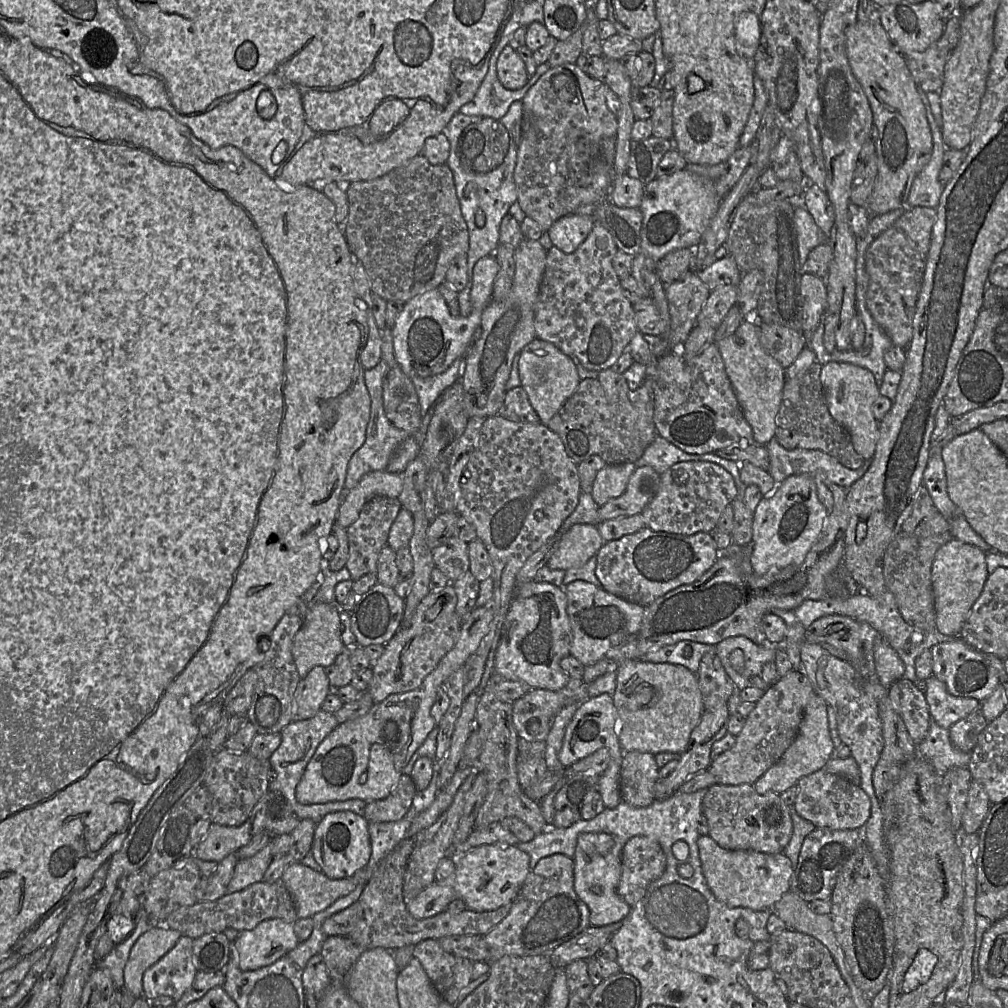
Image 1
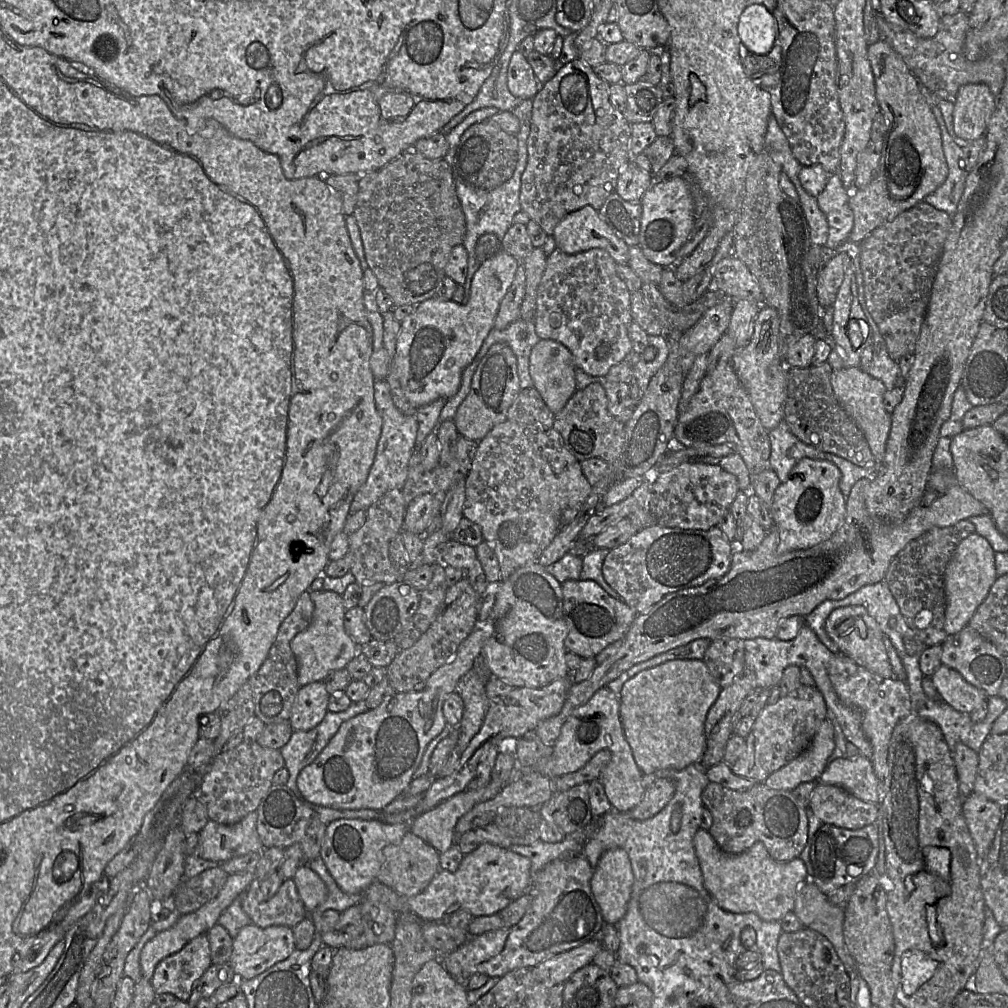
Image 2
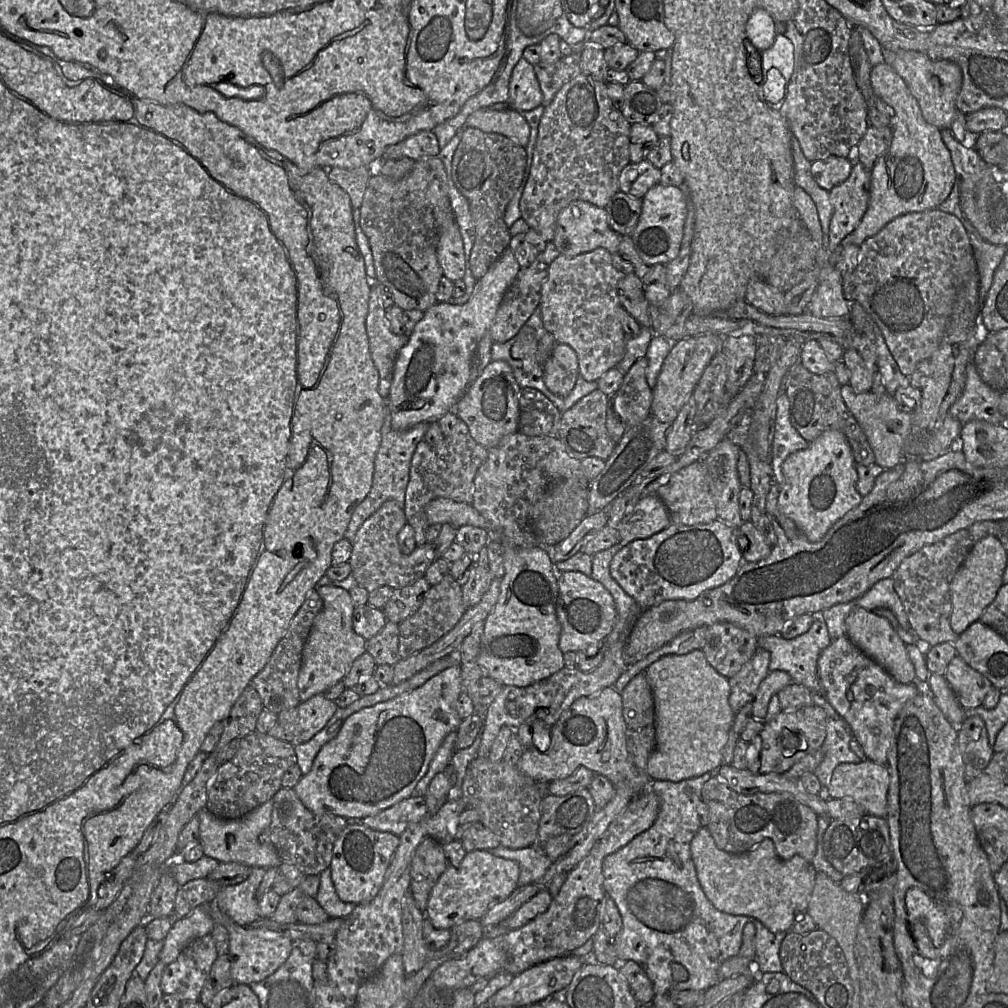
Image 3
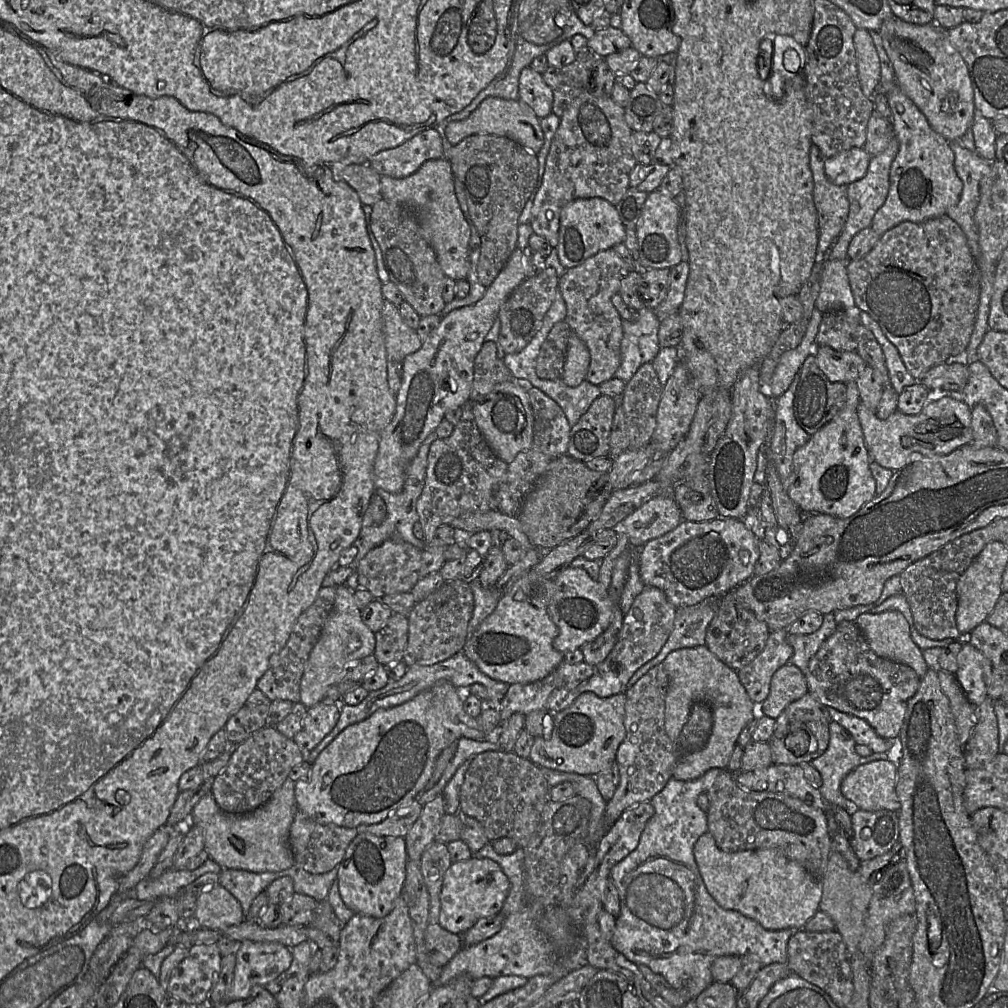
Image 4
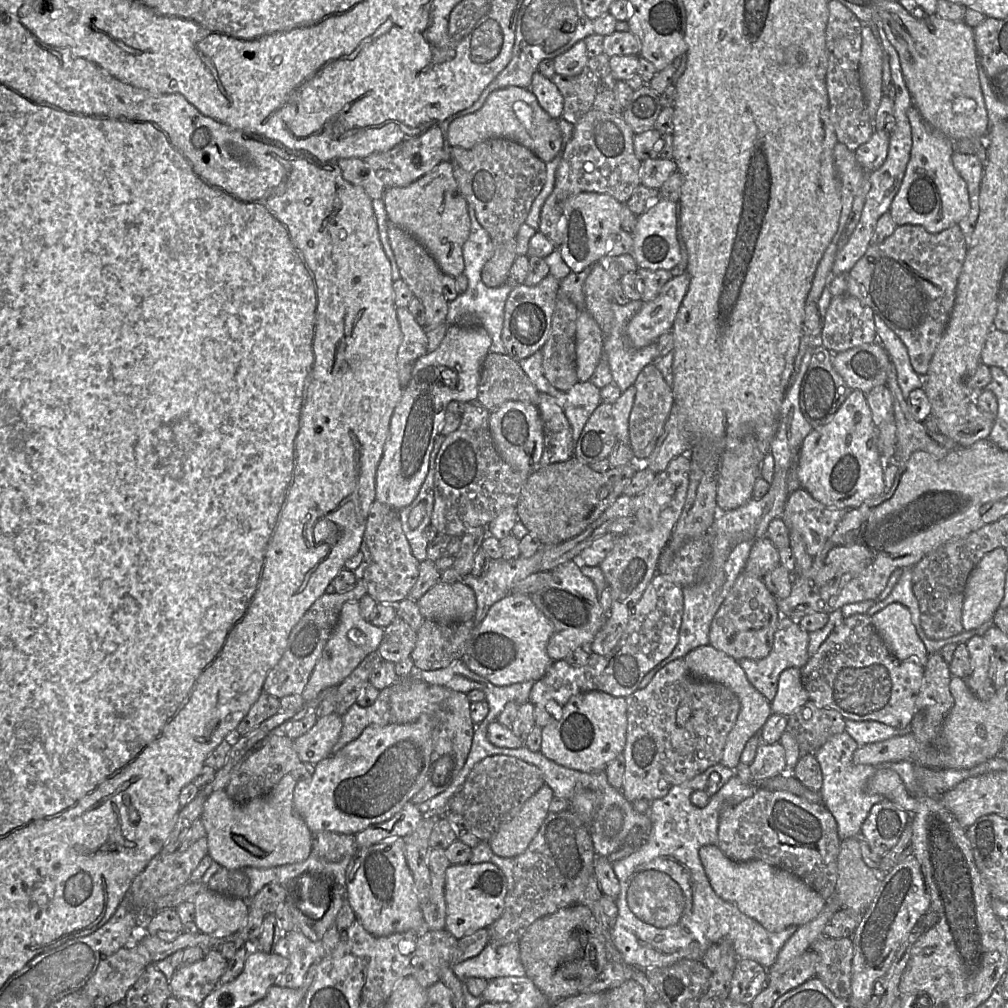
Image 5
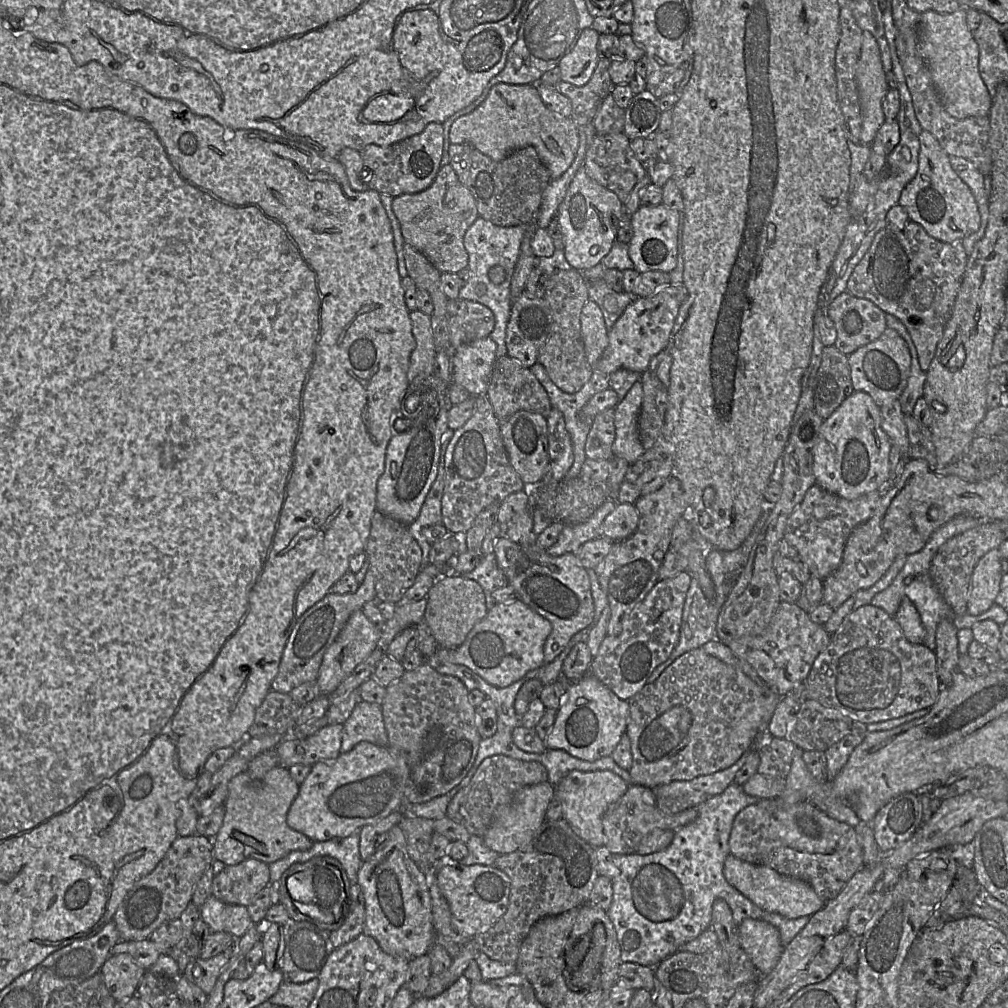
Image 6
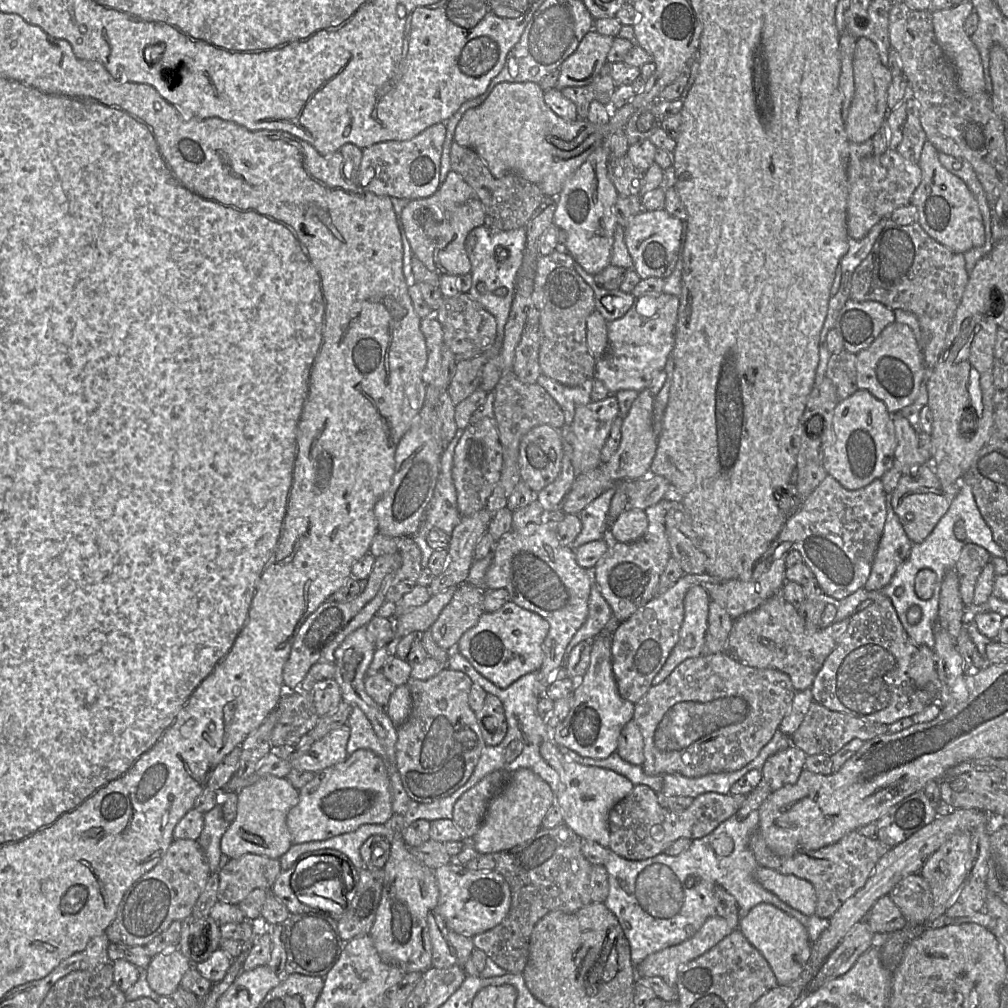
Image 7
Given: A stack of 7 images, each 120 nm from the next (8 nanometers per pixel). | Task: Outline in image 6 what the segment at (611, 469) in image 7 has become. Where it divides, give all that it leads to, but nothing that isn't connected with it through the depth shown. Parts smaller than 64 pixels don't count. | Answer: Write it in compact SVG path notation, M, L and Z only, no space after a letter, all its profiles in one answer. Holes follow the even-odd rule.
M636 381L626 396L614 408L613 455L623 458L630 465L636 462L646 451L638 431L642 400L642 384L640 381Z

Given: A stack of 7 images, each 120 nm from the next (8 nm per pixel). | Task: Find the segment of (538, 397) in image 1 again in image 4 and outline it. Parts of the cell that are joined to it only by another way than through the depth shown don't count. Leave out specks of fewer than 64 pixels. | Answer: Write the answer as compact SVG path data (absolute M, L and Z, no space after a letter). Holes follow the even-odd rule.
M571 333L560 379L567 386L578 386L586 379L589 364L590 353L586 344L574 333Z

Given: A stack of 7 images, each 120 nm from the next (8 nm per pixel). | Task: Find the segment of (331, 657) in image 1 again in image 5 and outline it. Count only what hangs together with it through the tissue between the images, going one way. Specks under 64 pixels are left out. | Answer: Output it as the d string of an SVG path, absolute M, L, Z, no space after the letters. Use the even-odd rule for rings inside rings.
M348 601L343 604L336 627L334 628L330 638L328 639L321 657L317 661L309 680L305 686L301 696L305 702L310 702L317 698L317 696L325 689L334 689L344 679L346 679L352 671L365 659L365 657L378 650L383 639L384 628L377 627L366 621L360 613L360 606L358 601Z

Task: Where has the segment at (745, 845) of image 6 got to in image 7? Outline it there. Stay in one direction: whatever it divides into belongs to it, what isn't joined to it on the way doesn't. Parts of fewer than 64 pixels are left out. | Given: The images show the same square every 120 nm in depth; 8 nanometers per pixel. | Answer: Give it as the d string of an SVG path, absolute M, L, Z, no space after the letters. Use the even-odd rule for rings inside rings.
M759 830L750 836L749 848L759 866L782 874L791 874L810 882L817 897L815 915L826 919L830 919L848 898L864 886L877 862L891 849L876 837L869 838L852 831L839 841L820 849L780 856L767 846Z

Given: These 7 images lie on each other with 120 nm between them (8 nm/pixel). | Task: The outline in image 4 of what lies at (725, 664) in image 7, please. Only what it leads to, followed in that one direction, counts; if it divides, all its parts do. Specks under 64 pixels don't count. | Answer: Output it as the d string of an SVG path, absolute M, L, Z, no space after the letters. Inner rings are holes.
M662 664L649 669L633 686L625 691L625 718L624 725L626 736L620 744L616 762L620 772L620 783L613 795L607 801L604 825L606 832L608 828L620 817L620 815L630 807L650 801L658 792L660 792L667 782L672 778L672 772L675 764L681 756L689 752L702 748L708 741L713 725L713 715L711 707L706 702L696 702L691 709L687 723L685 724L679 738L672 741L665 731L665 697L669 686L669 677Z

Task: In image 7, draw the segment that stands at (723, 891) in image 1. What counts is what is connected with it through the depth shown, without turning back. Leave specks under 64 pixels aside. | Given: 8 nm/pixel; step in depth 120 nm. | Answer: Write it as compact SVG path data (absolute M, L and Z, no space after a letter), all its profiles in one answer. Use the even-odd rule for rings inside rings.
M758 867L754 877L766 890L775 894L790 907L805 915L815 914L816 892L807 880L765 867Z

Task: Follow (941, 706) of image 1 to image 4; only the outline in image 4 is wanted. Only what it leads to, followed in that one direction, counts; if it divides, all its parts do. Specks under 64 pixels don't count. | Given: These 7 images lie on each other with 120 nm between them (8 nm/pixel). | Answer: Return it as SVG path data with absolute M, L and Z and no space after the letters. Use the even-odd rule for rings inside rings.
M969 642L963 643L954 674L968 701L980 705L987 698L993 666L991 661Z

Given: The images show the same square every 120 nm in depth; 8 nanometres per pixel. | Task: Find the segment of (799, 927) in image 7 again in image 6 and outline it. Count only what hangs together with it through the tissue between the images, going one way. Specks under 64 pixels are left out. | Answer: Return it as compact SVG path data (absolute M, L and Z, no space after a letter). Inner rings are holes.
M746 918L739 924L741 947L761 975L769 974L784 950L778 929L772 924Z

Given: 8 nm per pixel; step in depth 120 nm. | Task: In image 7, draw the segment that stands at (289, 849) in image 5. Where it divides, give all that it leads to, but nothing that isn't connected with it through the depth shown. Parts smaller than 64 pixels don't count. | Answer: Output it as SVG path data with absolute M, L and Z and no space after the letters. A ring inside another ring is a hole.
M266 776L243 787L237 797L236 817L221 838L222 854L230 859L246 854L280 859L293 845L287 828L287 815L299 802L299 790L286 778Z

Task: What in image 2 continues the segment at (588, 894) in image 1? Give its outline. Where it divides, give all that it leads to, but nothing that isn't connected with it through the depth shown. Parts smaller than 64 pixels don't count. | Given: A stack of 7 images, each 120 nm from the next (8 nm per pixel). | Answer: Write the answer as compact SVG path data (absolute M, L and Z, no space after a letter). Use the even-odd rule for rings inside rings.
M622 848L606 850L593 869L591 891L598 903L604 924L617 925L625 915L634 876L627 852Z

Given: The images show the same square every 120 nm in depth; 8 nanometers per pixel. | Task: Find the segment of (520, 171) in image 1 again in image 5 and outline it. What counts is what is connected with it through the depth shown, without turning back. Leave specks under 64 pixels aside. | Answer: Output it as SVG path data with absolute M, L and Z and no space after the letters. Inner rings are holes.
M594 108L574 124L572 138L562 150L553 191L543 204L540 213L538 230L552 242L555 248L561 245L557 225L570 196L580 192L604 193L625 204L641 184L642 161L634 152L635 135L623 118L623 114L609 114Z

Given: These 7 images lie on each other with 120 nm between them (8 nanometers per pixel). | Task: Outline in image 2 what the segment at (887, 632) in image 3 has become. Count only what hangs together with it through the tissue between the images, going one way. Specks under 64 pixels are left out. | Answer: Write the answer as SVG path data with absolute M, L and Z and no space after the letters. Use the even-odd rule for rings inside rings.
M849 605L834 609L825 620L825 631L837 645L838 651L855 663L883 677L894 677L884 645L885 635L863 606Z

